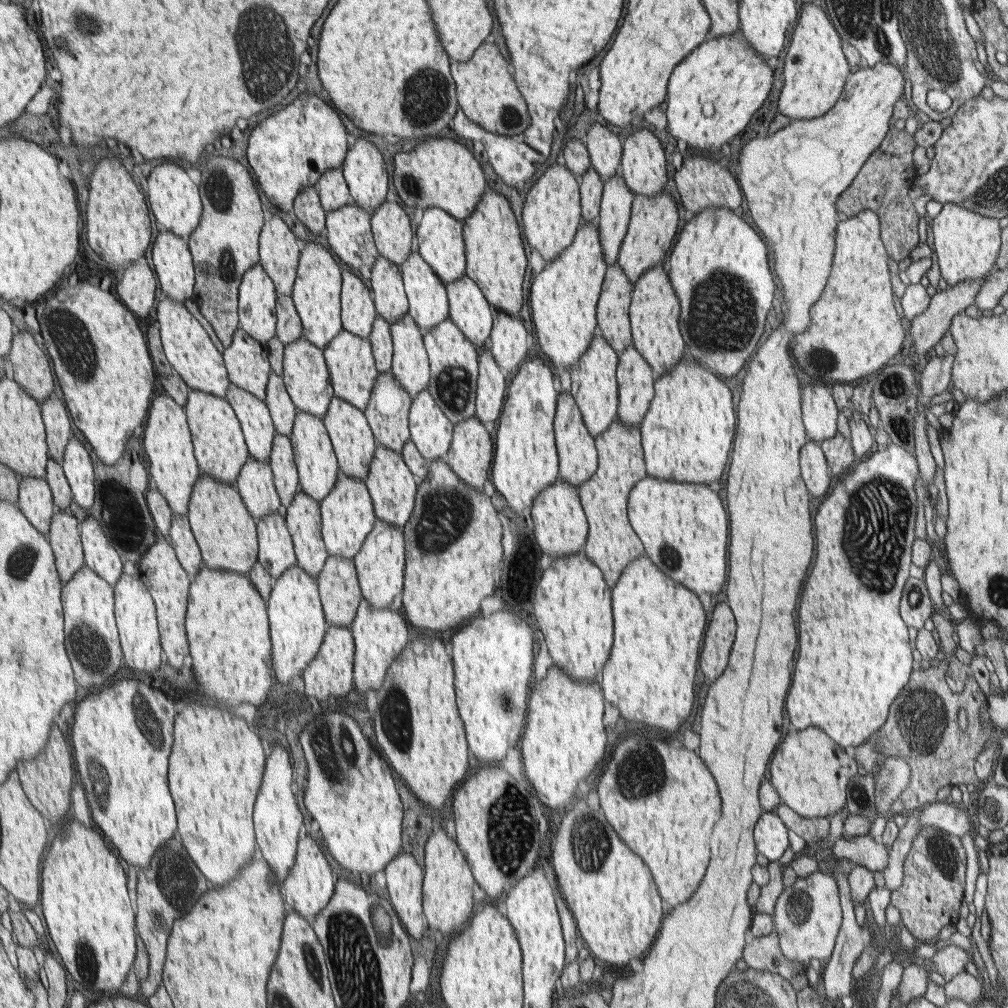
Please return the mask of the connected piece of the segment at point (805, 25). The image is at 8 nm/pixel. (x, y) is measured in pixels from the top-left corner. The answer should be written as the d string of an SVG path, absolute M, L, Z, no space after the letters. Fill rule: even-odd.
M806 4L797 18L792 42L785 53L785 83L779 96L780 112L793 120L812 120L828 112L840 98L851 66L845 57L838 31L832 26L828 13L821 5Z

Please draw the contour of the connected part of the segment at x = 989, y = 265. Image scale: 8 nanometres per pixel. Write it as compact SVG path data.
M946 203L933 220L936 258L941 278L946 280L948 286L981 279L992 272L1001 249L1001 228L998 219L982 216L954 203Z

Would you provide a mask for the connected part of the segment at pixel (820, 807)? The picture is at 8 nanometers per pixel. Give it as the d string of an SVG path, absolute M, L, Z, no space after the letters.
M808 727L804 730L794 729L780 744L775 758L771 762L769 779L776 792L780 795L781 803L786 804L796 814L802 817L828 817L836 815L845 808L847 802L847 786L850 779L858 772L858 764L851 750L842 748L832 740L821 728Z

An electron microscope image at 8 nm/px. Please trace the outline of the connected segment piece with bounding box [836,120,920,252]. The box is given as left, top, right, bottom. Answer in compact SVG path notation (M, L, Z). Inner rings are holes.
M894 120L889 126L885 139L880 146L868 157L860 172L852 181L852 184L838 197L836 208L838 212L844 212L848 217L855 217L862 211L874 211L880 216L881 238L887 252L896 252L898 242L892 238L910 238L910 246L904 244L902 250L912 250L912 238L918 242L918 232L914 226L918 226L918 213L912 208L911 198L908 200L908 192L914 187L913 182L917 172L912 159L912 152L916 150L914 135L904 129L894 127Z

